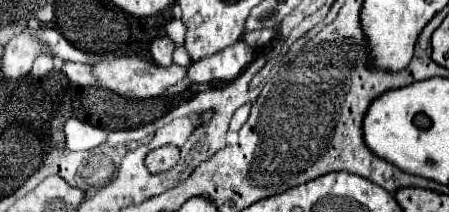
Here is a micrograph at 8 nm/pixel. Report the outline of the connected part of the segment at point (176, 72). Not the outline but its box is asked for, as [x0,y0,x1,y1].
[91,57,189,99]

